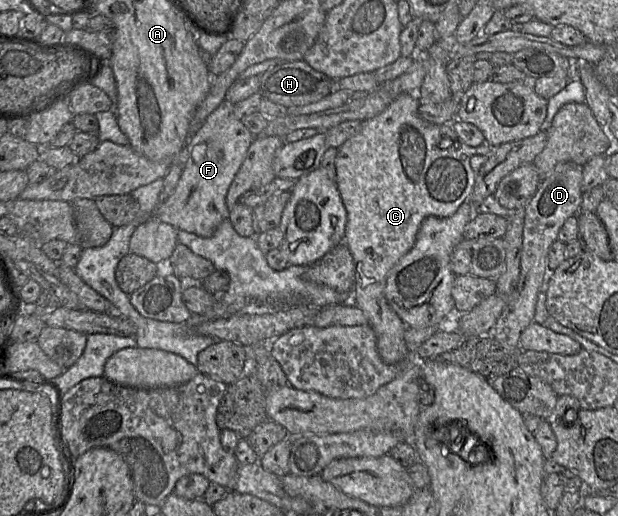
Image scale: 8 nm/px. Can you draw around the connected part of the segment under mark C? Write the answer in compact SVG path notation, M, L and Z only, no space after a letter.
M401 93L397 95L383 112L373 118L361 122L359 132L345 141L339 148L337 148L337 155L335 158L335 183L347 213L344 243L349 249L355 265L355 284L351 295L351 302L349 303L361 309L365 314L366 318L368 319L368 324L374 330L376 335L377 351L381 359L387 364L397 364L408 357L408 349L404 338L407 326L387 303L384 295L388 274L394 265L413 247L416 234L422 221L426 217L449 217L453 215L465 201L468 201L473 191L476 175L471 167L471 159L477 155L486 156L493 148L486 142L480 146L471 147L462 143L458 139L457 143L453 143L448 140L448 137L437 137L441 133L441 125L436 125L422 119L418 113L418 107L419 99L415 93Z

